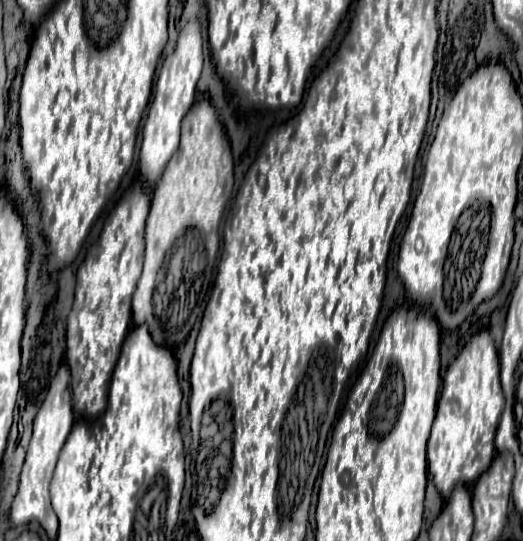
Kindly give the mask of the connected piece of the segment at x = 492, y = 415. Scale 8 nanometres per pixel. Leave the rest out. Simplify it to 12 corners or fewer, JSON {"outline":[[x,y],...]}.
{"outline":[[481,330],[443,376],[427,442],[443,498],[489,468],[503,392]]}

